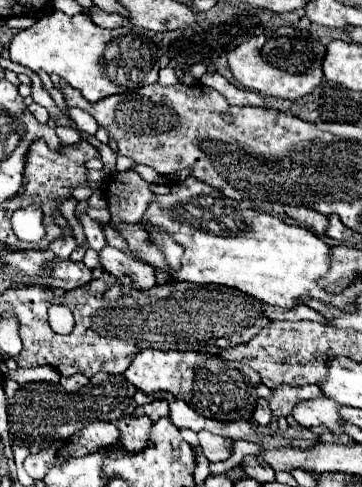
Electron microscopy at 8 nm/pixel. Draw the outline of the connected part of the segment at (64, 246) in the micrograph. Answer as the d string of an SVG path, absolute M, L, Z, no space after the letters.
M66 232L66 236L52 240L52 244L50 244L48 248L50 248L58 258L70 258L70 254L72 254L72 250L74 250L76 246L78 246L78 244L76 244L74 234L72 234L72 232Z

